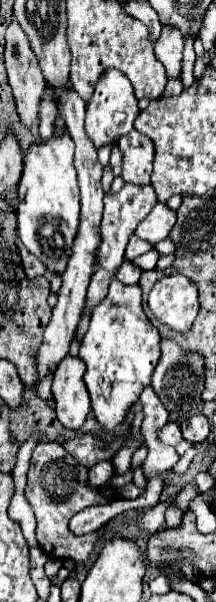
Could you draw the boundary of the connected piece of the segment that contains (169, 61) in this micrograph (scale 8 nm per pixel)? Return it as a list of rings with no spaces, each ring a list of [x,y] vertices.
[[[163,27],[155,55],[165,65],[167,77],[177,77],[181,73],[181,53],[183,53],[183,39],[181,35],[177,35],[177,27]]]

